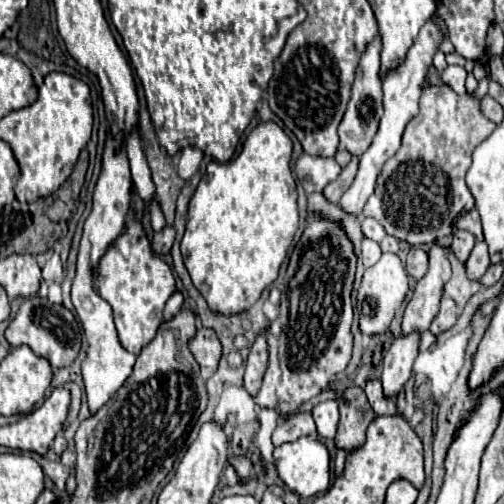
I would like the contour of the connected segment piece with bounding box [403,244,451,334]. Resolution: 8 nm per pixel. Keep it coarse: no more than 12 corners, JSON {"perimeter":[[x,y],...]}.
{"perimeter":[[435,244],[403,316],[403,334],[423,332],[439,312],[451,278],[445,248]]}

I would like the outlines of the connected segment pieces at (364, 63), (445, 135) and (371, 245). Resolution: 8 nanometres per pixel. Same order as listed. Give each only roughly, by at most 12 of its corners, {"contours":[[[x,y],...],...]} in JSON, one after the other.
{"contours":[[[381,38],[359,58],[339,148],[361,156],[383,114]],[[427,86],[363,208],[433,244],[475,206],[473,148],[497,124]],[[363,240],[363,264],[369,268],[381,258],[381,246]]]}

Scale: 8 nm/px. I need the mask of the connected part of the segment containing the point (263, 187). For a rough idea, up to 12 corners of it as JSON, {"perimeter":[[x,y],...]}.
{"perimeter":[[275,122],[215,160],[181,254],[213,314],[249,310],[299,224]]}

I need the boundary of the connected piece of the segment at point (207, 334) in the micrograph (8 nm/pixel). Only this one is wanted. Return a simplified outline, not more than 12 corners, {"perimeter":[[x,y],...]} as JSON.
{"perimeter":[[199,328],[189,350],[207,370],[215,370],[221,344],[213,330]]}

